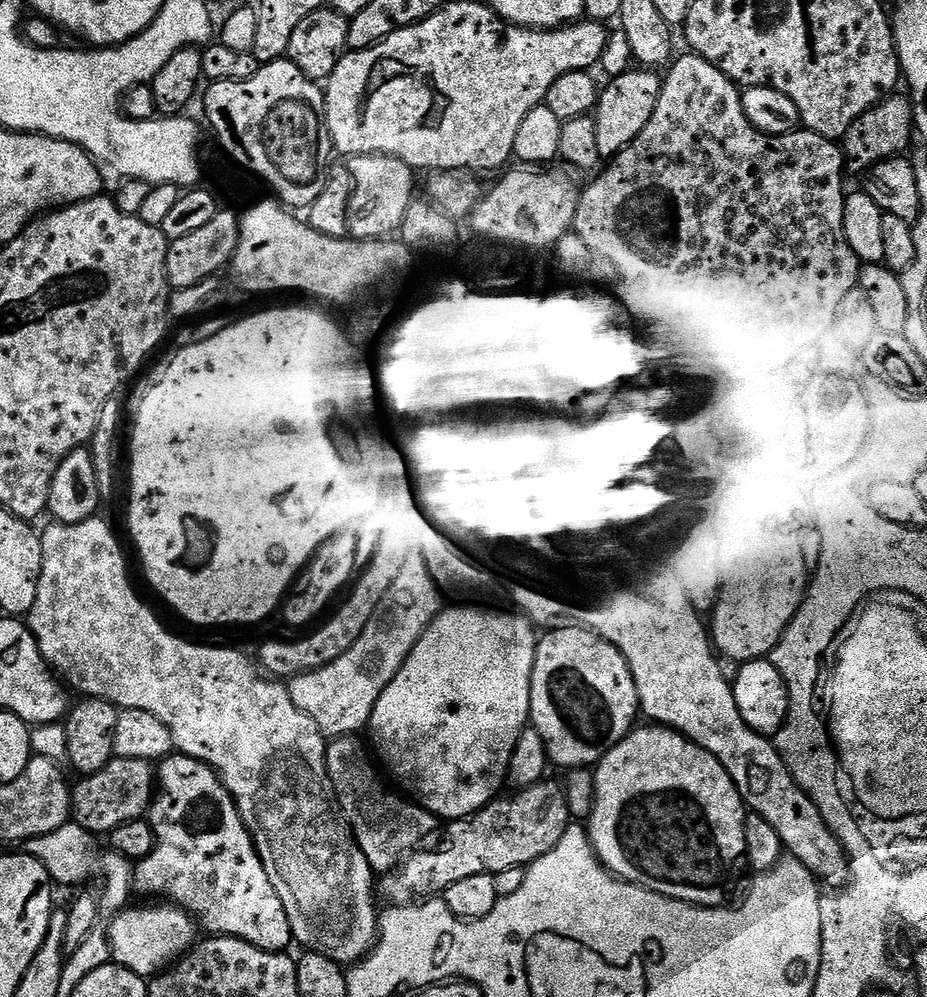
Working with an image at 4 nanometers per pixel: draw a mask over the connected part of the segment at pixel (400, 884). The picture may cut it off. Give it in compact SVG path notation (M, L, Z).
M541 782L515 793L513 800L493 799L475 816L447 825L432 849L421 847L379 881L378 896L385 905L407 908L409 904L439 897L454 882L474 874L497 876L502 870L527 869L538 858L550 854L568 828L568 803L561 785Z

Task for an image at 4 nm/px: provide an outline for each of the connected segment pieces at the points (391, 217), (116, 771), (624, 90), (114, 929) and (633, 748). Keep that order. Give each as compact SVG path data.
M382 152L362 153L347 157L348 177L352 180L352 190L348 198L346 219L353 229L365 228L365 233L376 234L387 224L395 225L407 204L412 203L412 176L414 169L396 156Z
M113 758L98 774L75 781L71 789L71 819L86 831L111 834L118 826L141 819L147 813L154 795L154 768L138 758Z
M636 66L623 72L621 76L611 77L607 83L608 85L606 83L603 85L594 109L598 154L601 158L618 155L626 145L634 142L634 138L638 138L638 134L642 134L646 122L650 122L654 114L654 106L658 106L662 76L659 71Z
M168 904L158 906L160 908L126 908L113 917L106 934L111 959L145 978L159 975L171 967L193 947L196 940L195 923L187 913Z
M648 726L652 728L640 728L629 732L621 744L614 746L595 765L594 775L596 777L596 804L592 808L592 814L586 821L588 839L592 841L592 847L596 849L596 859L626 884L637 884L639 888L645 888L651 892L657 892L663 896L669 896L675 900L681 900L687 904L695 904L702 908L719 908L725 903L724 895L728 892L728 875L736 863L745 859L746 830L744 829L744 818L746 805L740 797L740 791L734 786L730 774L704 748L699 748L679 732L663 726Z

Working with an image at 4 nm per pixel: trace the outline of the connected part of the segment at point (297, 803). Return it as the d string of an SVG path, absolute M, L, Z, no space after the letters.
M100 519L83 520L77 524L52 522L49 523L50 526L45 532L39 533L42 546L42 570L38 578L38 598L34 598L34 606L28 611L26 623L32 630L32 636L36 639L41 654L44 655L44 661L48 663L48 667L52 669L53 673L59 674L61 677L64 675L63 679L69 685L72 683L80 691L81 697L108 700L121 710L125 708L146 710L146 714L158 718L158 722L162 722L162 726L166 726L166 730L172 735L172 747L179 755L189 756L207 764L220 777L225 790L231 794L244 827L252 835L252 844L266 870L266 878L270 878L270 886L274 886L274 894L278 894L278 898L282 898L282 906L286 910L286 918L290 922L293 941L297 945L300 943L304 950L330 958L338 965L355 966L359 964L376 947L378 939L378 908L376 912L374 880L372 884L374 873L370 862L366 862L362 850L356 845L355 836L346 827L330 799L324 771L324 749L326 747L324 733L309 716L296 709L287 687L283 683L265 678L258 671L257 665L253 661L252 665L242 653L235 652L232 648L211 648L208 644L191 644L188 640L179 640L178 637L171 636L156 621L155 614L136 597L136 592L132 589L131 582L128 581L124 552L120 549L120 544L116 541L111 526Z

